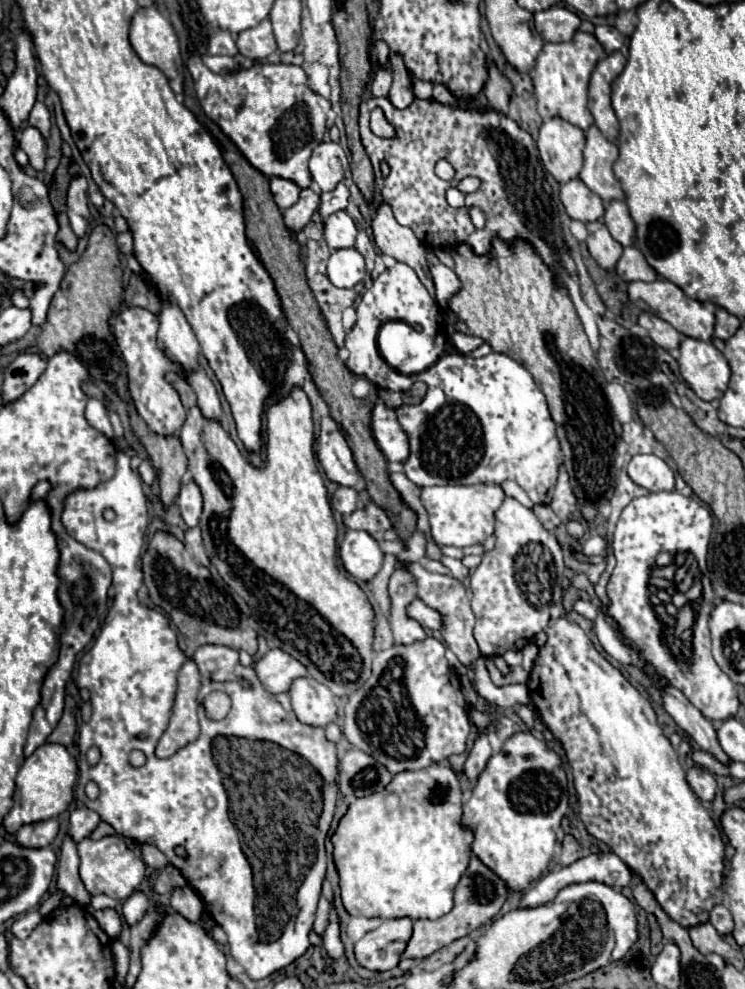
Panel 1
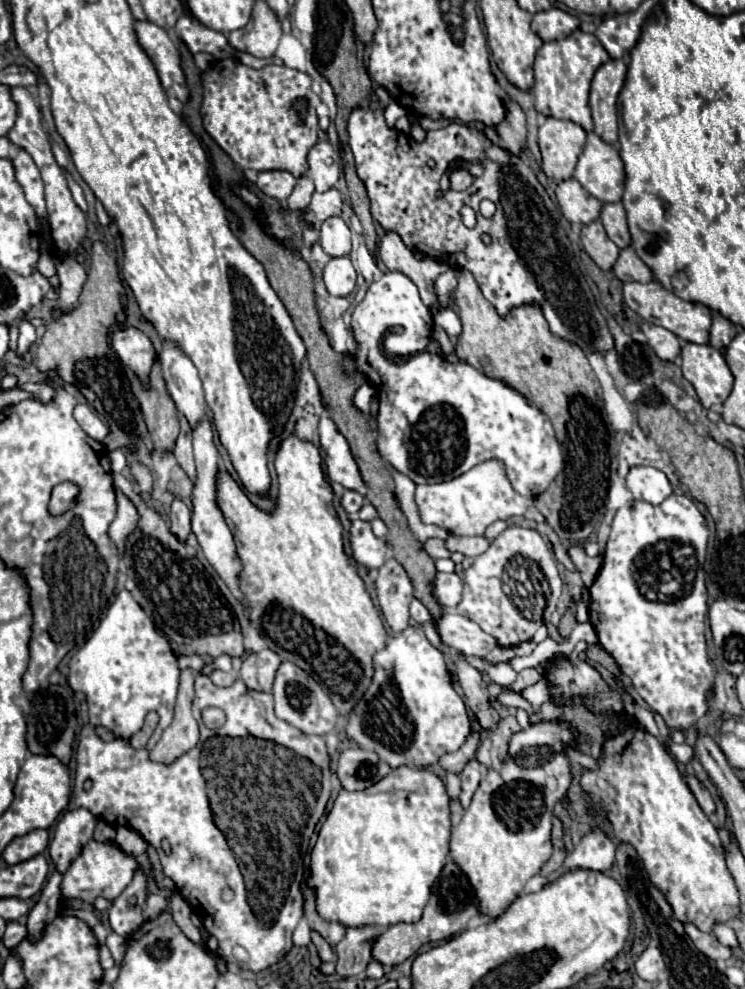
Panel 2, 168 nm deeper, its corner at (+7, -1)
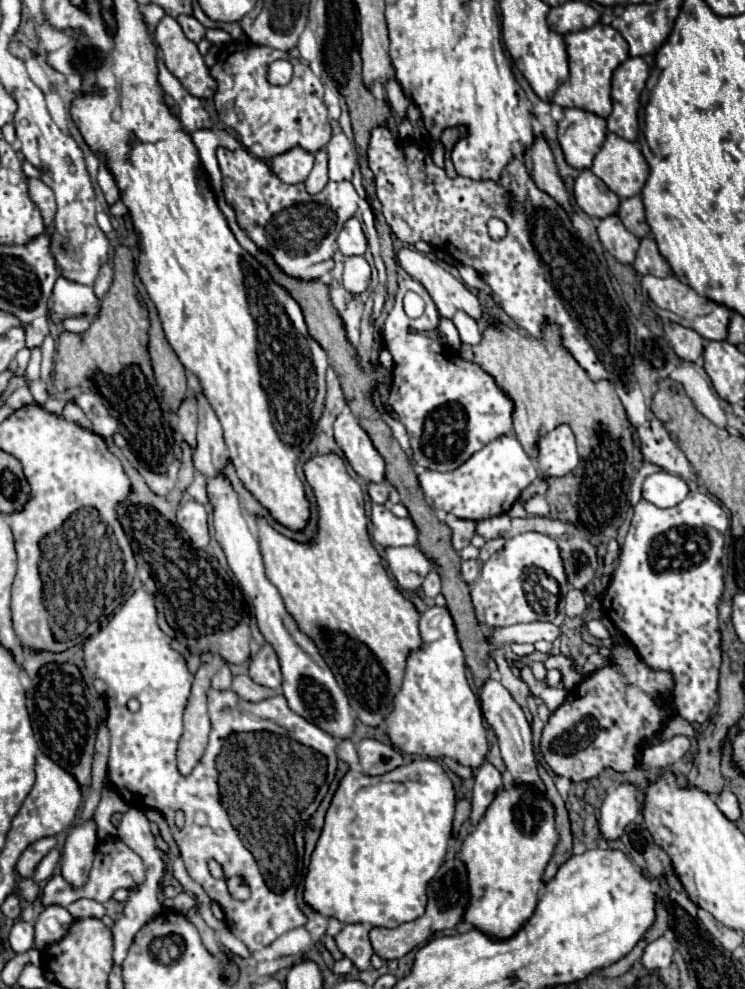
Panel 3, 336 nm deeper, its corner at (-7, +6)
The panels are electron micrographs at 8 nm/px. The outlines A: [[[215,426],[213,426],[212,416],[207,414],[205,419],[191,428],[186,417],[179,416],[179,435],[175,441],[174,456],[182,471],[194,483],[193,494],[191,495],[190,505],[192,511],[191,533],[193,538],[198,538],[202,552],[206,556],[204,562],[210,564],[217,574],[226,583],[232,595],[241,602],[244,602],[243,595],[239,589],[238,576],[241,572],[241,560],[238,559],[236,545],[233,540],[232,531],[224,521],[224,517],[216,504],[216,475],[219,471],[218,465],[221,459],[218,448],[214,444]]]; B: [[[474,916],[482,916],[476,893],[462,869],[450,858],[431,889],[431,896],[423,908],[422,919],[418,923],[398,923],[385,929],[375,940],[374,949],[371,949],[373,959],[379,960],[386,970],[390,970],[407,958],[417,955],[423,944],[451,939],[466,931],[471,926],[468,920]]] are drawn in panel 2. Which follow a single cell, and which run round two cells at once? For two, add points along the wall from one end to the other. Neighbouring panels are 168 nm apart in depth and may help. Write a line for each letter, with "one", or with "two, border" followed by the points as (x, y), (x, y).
A: two, border (192, 428), (192, 456), (196, 471), (194, 483)
B: one

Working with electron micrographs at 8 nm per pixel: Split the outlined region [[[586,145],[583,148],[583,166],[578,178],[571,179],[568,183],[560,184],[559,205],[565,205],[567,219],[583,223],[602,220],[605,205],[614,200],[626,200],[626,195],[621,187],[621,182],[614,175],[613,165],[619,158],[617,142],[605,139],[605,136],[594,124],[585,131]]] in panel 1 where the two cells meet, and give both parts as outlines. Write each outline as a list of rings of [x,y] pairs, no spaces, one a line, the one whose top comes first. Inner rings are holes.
[[[594,124],[585,131],[586,145],[583,148],[583,166],[578,179],[589,190],[599,195],[604,204],[614,200],[626,200],[621,182],[614,175],[613,165],[619,158],[617,142],[605,139]]]
[[[571,179],[568,183],[560,184],[559,205],[565,205],[567,219],[583,223],[602,220],[605,204],[599,195],[589,190],[581,179]]]

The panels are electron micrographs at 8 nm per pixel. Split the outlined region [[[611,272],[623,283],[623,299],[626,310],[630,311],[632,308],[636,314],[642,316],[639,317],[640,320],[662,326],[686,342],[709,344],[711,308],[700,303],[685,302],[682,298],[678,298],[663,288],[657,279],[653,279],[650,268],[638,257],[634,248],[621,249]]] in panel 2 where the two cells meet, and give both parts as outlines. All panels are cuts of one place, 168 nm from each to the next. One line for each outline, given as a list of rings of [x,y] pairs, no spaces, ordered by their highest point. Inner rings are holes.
[[[627,247],[621,249],[620,255],[611,272],[621,280],[622,283],[626,282],[651,282],[653,279],[652,272],[644,261],[642,261],[634,248]]]
[[[652,279],[651,282],[626,282],[623,283],[623,299],[626,310],[630,308],[640,314],[640,320],[651,322],[658,326],[670,330],[693,344],[709,344],[709,330],[711,326],[711,308],[704,306],[704,304],[695,302],[685,302],[682,298],[678,298],[672,292],[662,287],[657,279]]]

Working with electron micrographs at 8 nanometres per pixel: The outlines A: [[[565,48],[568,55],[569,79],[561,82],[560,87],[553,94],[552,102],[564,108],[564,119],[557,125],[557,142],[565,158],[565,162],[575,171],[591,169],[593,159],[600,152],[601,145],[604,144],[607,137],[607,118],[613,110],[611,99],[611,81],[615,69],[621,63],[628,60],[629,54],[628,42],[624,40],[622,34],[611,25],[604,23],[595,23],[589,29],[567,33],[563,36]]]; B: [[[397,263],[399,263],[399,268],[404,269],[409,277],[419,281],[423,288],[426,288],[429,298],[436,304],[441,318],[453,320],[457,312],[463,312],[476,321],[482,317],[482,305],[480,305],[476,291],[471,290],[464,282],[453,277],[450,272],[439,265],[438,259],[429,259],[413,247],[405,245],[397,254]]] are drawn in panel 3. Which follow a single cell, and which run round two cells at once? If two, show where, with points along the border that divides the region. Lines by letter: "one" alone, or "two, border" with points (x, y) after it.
A: two, border (564, 109), (566, 107), (581, 108), (606, 119)
B: one

